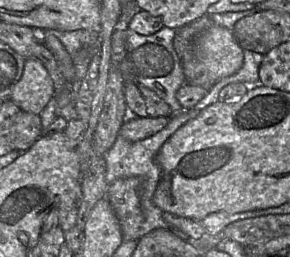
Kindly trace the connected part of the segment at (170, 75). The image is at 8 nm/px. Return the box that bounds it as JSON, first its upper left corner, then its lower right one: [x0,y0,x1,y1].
[120,25,187,113]

